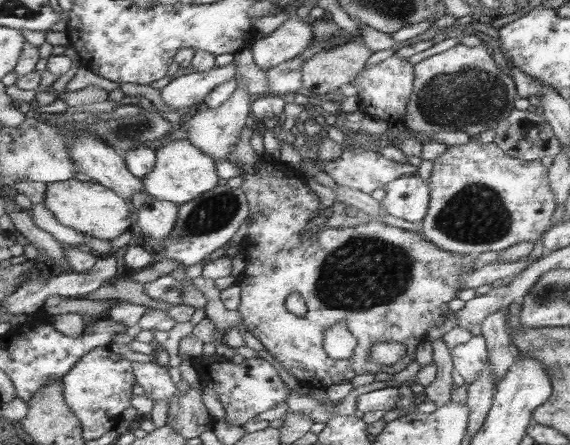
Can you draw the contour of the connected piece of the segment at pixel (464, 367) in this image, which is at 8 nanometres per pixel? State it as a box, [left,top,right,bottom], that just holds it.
[452,335,488,385]

